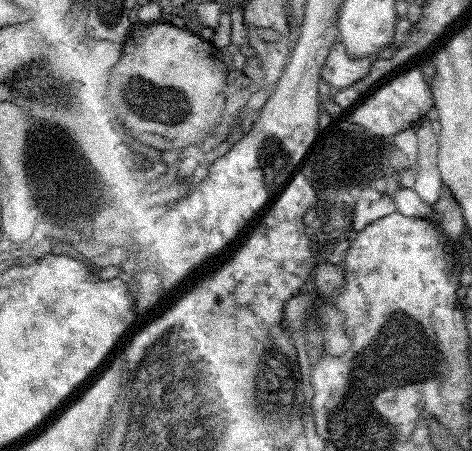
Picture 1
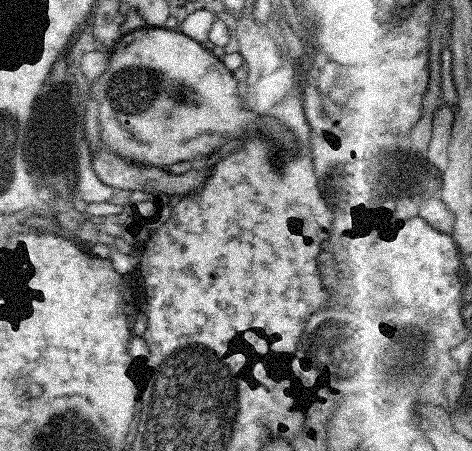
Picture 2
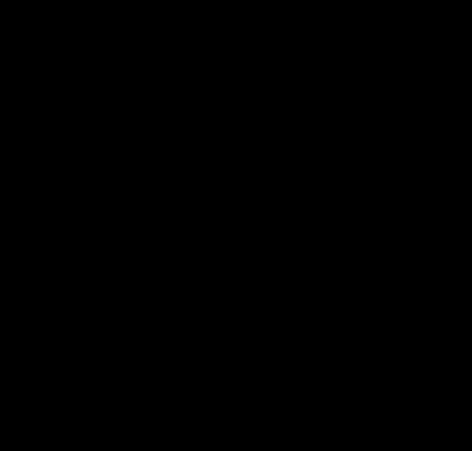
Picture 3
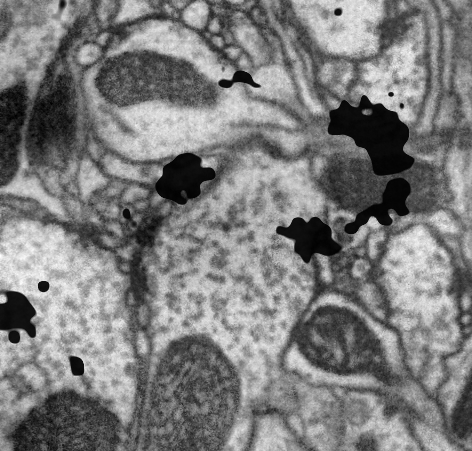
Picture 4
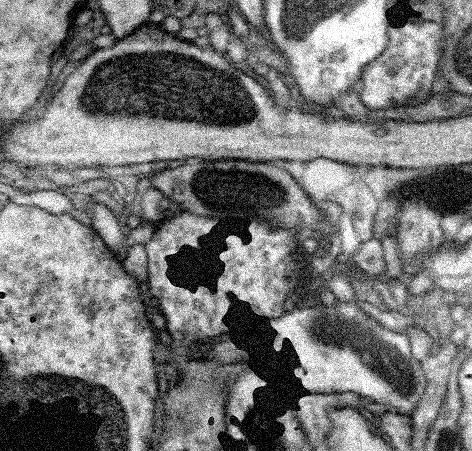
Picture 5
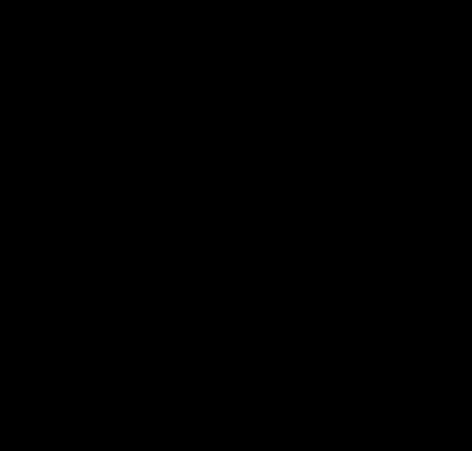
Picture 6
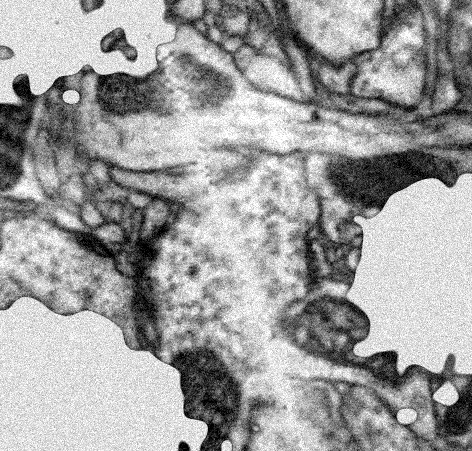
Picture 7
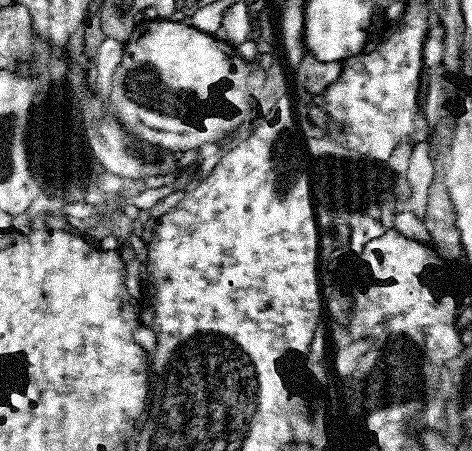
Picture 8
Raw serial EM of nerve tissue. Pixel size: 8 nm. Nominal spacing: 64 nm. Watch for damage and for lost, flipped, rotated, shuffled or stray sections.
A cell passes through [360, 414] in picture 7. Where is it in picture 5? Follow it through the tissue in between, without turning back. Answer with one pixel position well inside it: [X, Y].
[398, 429]

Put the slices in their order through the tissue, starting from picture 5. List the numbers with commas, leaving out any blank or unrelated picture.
5, 7, 4, 2, 8, 1

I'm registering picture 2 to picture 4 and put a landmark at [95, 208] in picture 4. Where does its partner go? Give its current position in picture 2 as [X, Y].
[96, 217]

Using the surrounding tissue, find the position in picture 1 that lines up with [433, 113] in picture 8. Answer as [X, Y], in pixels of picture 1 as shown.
[432, 83]

